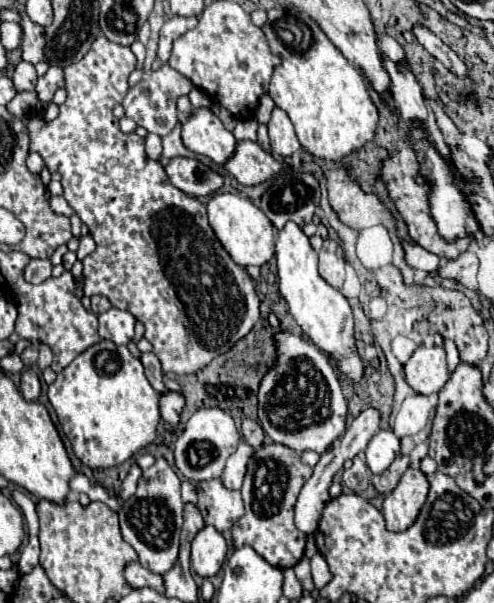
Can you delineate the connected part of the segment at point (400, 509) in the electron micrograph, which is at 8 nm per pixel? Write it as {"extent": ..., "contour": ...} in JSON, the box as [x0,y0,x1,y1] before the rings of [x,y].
{"extent":[382,468,428,532],"contour":[[[408,468],[400,478],[398,486],[394,488],[394,492],[388,494],[382,504],[382,514],[386,518],[388,530],[402,532],[410,528],[416,522],[420,508],[426,502],[426,496],[428,496],[428,480],[424,472]]]}

